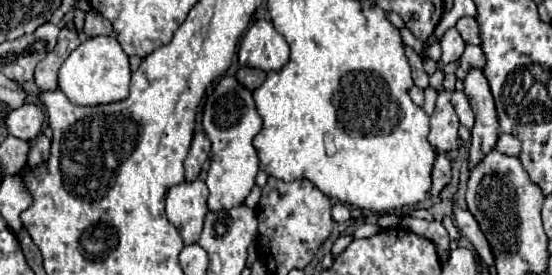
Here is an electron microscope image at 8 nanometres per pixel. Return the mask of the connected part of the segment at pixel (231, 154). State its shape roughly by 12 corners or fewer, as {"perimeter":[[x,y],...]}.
{"perimeter":[[223,76],[203,106],[211,212],[245,202],[263,122],[253,96]]}

